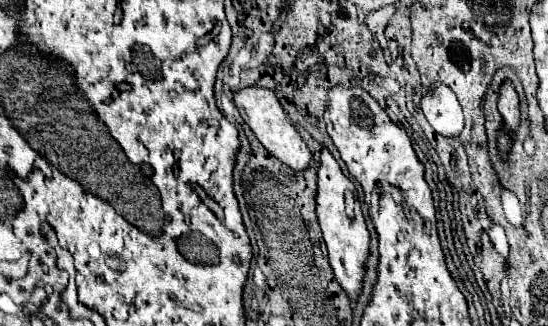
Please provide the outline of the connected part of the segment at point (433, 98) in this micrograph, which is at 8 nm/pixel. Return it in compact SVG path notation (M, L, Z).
M435 82L429 90L425 90L421 98L421 110L435 132L443 136L457 136L463 130L461 106L447 84Z

